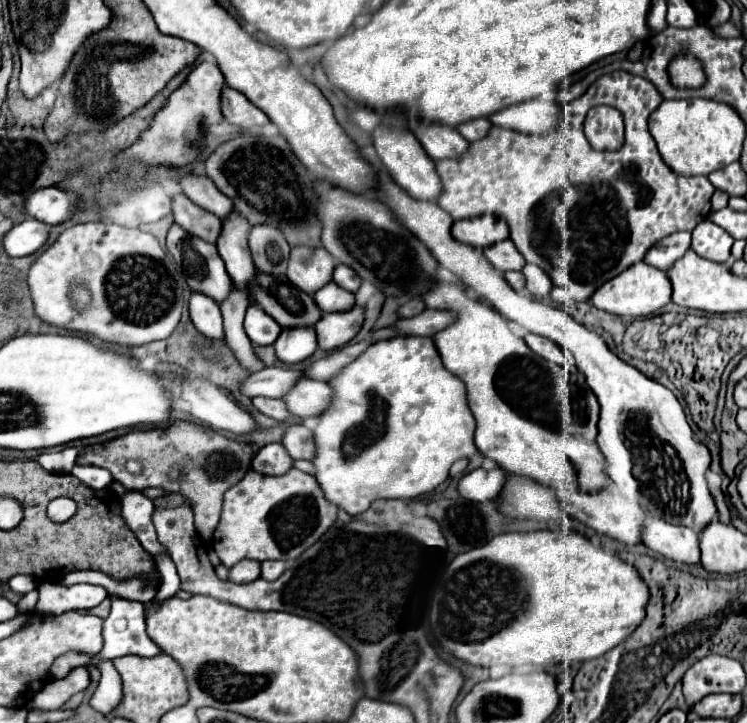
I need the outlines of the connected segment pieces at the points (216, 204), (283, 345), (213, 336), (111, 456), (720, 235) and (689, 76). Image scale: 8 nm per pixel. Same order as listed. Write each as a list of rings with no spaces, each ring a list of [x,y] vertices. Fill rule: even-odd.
[[[185,175],[181,179],[181,189],[185,191],[185,195],[199,205],[201,209],[217,215],[221,221],[225,221],[233,209],[231,209],[231,199],[227,199],[217,187],[215,183],[211,183],[209,177],[197,177],[197,175]]]
[[[281,331],[279,339],[273,343],[277,357],[287,363],[301,363],[309,359],[317,349],[315,331]]]
[[[191,295],[189,313],[195,329],[209,341],[219,341],[225,337],[223,315],[213,299],[207,299],[205,295]]]
[[[175,421],[171,427],[133,431],[101,445],[83,447],[77,455],[77,463],[109,469],[115,481],[125,485],[129,491],[159,487],[165,493],[183,495],[191,503],[197,515],[195,527],[197,527],[199,537],[203,541],[211,541],[213,531],[221,517],[223,495],[227,489],[237,485],[245,477],[245,473],[251,469],[251,461],[257,453],[255,447],[257,445],[251,445],[251,443],[231,441],[203,425]],[[129,459],[139,459],[143,463],[143,469],[145,469],[143,475],[131,475],[125,469],[125,461]]]
[[[709,219],[699,223],[699,227],[695,227],[693,231],[691,249],[703,259],[725,263],[731,255],[731,245],[731,235],[727,235],[727,231],[723,231],[721,227],[715,227],[715,223],[711,223]]]
[[[683,55],[671,63],[671,75],[675,75],[675,83],[679,83],[679,87],[699,87],[699,83],[703,83],[703,71],[699,71],[699,63]]]

